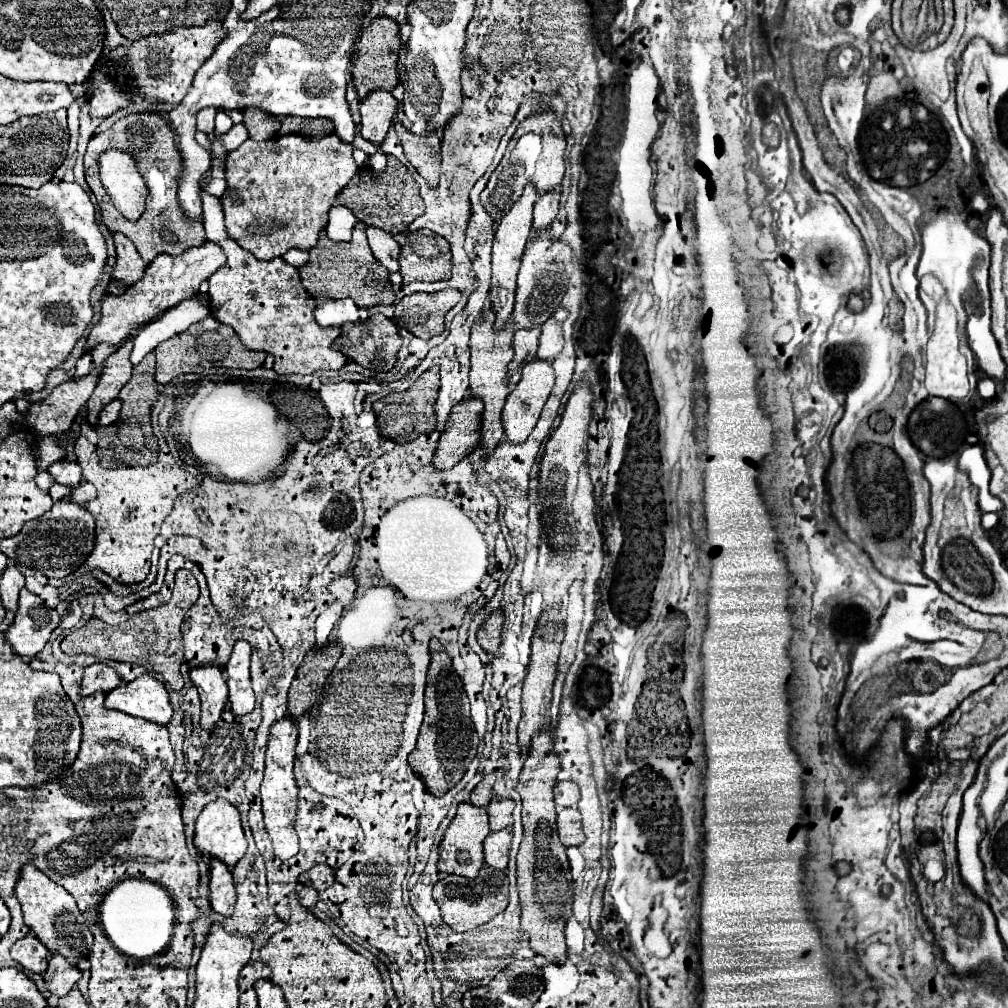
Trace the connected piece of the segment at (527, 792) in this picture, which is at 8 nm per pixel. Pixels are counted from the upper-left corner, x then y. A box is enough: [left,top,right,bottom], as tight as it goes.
[516,734,572,964]

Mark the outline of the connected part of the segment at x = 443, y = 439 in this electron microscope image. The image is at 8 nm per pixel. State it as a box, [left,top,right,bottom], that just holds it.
[432,396,480,470]

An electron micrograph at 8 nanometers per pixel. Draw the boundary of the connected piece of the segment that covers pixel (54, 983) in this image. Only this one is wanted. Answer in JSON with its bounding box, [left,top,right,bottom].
[44,954,82,996]

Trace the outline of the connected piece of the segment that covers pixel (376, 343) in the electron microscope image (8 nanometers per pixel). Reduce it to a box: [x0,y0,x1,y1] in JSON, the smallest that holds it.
[336,314,402,372]

